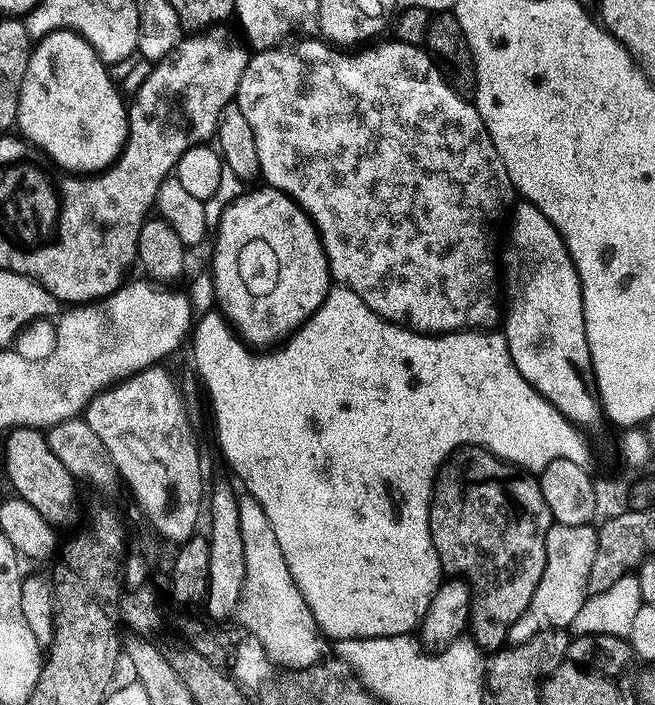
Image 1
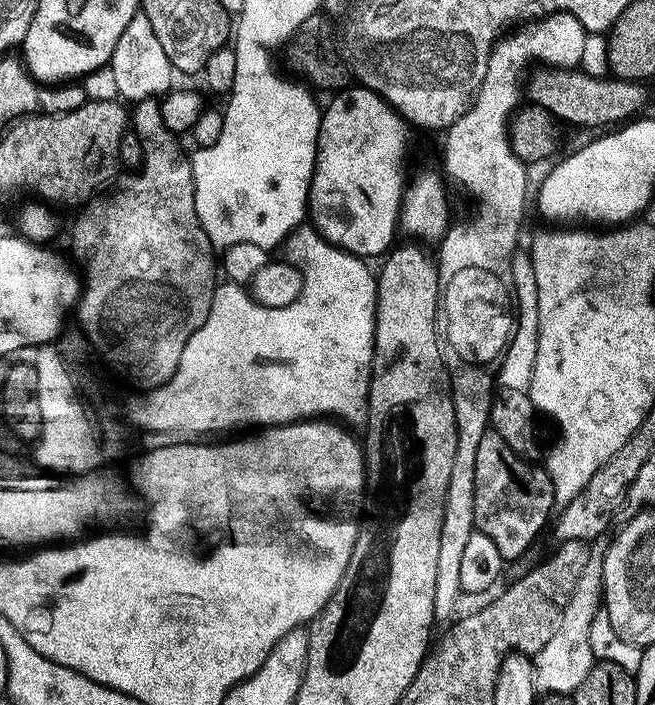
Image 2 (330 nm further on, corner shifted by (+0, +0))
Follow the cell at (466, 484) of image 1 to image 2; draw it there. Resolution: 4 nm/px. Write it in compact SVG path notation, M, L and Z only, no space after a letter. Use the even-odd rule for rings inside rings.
M489 426L486 434L482 434L482 443L478 446L476 477L478 478L477 525L490 533L494 542L498 542L500 552L511 554L519 551L527 542L528 535L543 522L545 516L553 511L557 503L558 493L554 490L548 471L541 466L539 459L517 454L496 429Z

